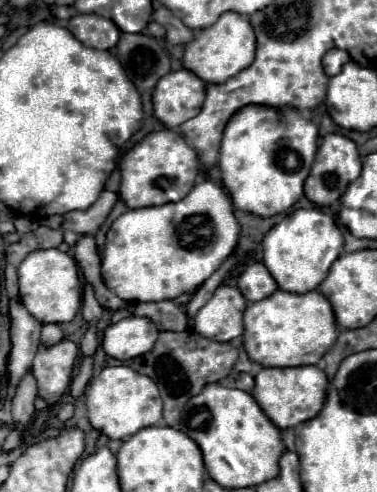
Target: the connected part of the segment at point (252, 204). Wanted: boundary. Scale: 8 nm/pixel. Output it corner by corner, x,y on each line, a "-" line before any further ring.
247,105
247,109
239,109
239,113
235,113
235,117
227,123
219,151
221,179
231,193
233,205
259,217
271,217
287,211
303,195
303,183
317,153
317,139
317,125
299,109
263,109
263,105

